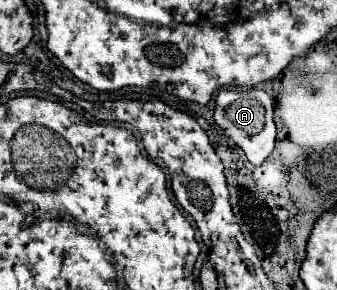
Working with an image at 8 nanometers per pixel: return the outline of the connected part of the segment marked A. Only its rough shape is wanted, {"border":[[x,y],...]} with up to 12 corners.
{"border":[[222,89],[214,121],[250,163],[276,141],[274,103],[260,89]]}

